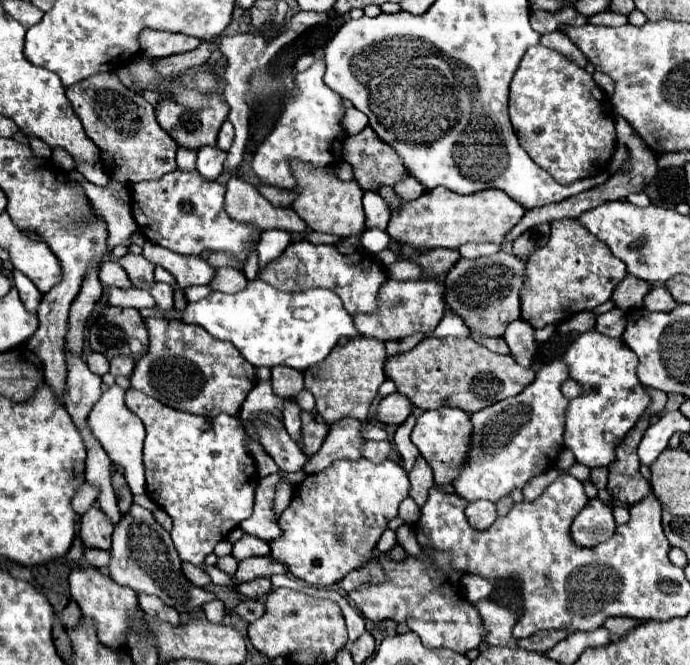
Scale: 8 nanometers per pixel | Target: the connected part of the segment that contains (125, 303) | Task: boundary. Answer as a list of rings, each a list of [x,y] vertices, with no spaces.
[[[111,288],[108,304],[121,308],[153,308],[155,300],[149,290],[139,288]]]

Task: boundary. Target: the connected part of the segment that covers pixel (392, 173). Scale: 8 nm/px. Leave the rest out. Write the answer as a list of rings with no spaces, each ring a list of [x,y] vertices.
[[[369,126],[363,132],[349,136],[345,140],[343,160],[353,166],[355,180],[359,182],[359,186],[363,190],[377,190],[379,186],[393,186],[393,184],[397,184],[397,180],[403,180],[407,176],[403,164],[401,164],[401,158],[393,152],[393,148],[387,148],[387,144],[383,144],[383,140],[377,140],[377,134],[371,132]]]

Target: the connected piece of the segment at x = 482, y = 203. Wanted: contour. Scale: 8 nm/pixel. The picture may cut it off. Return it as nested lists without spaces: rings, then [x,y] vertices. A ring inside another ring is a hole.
[[[435,188],[433,192],[425,192],[413,204],[393,212],[387,234],[397,242],[405,242],[415,248],[459,248],[467,242],[501,244],[503,236],[523,218],[523,214],[525,208],[501,190],[489,188],[485,192],[461,196],[447,188]]]

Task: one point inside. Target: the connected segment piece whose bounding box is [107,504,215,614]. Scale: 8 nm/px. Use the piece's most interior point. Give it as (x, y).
(137, 535)

